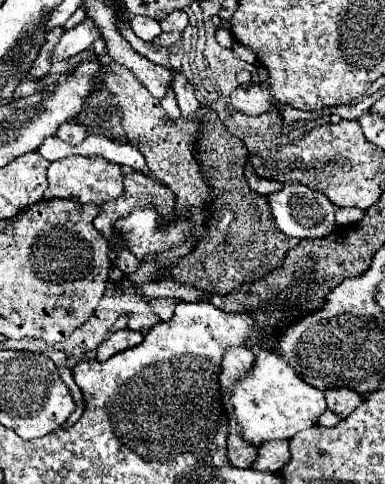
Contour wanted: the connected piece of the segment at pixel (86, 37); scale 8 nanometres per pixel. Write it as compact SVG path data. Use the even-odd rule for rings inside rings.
M87 17L79 25L75 25L73 29L63 33L61 41L55 45L53 61L63 61L67 57L73 57L73 55L89 49L97 39L103 39L103 33L97 27L97 23L91 17Z

